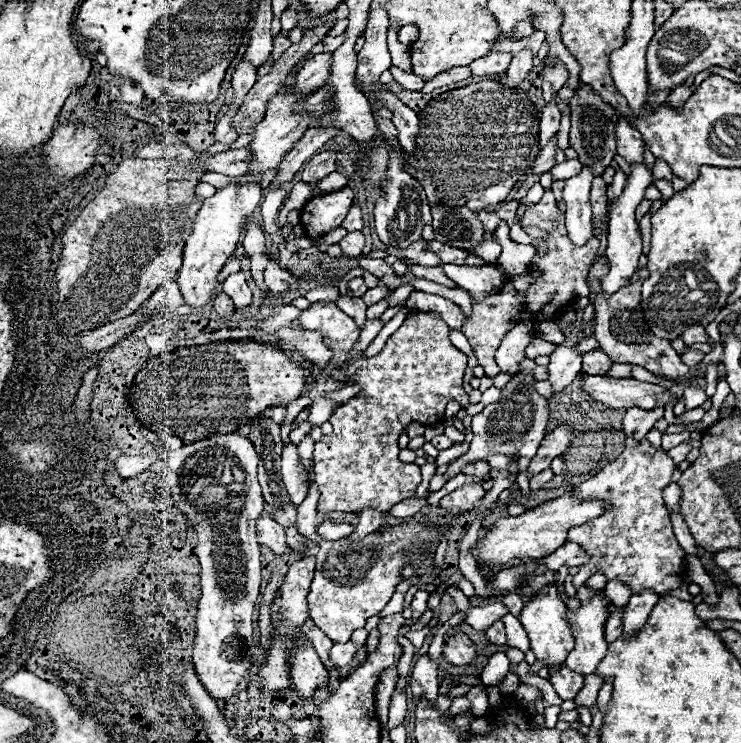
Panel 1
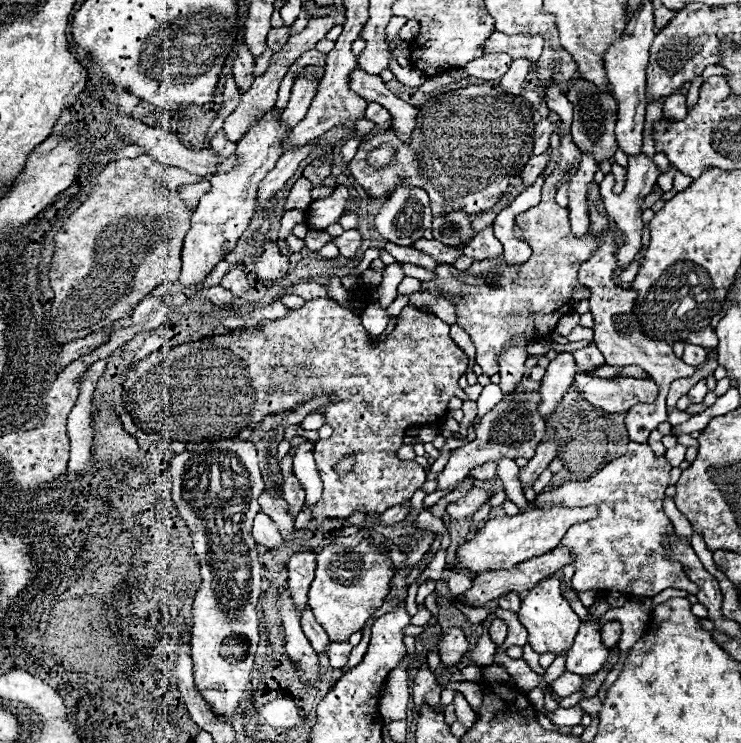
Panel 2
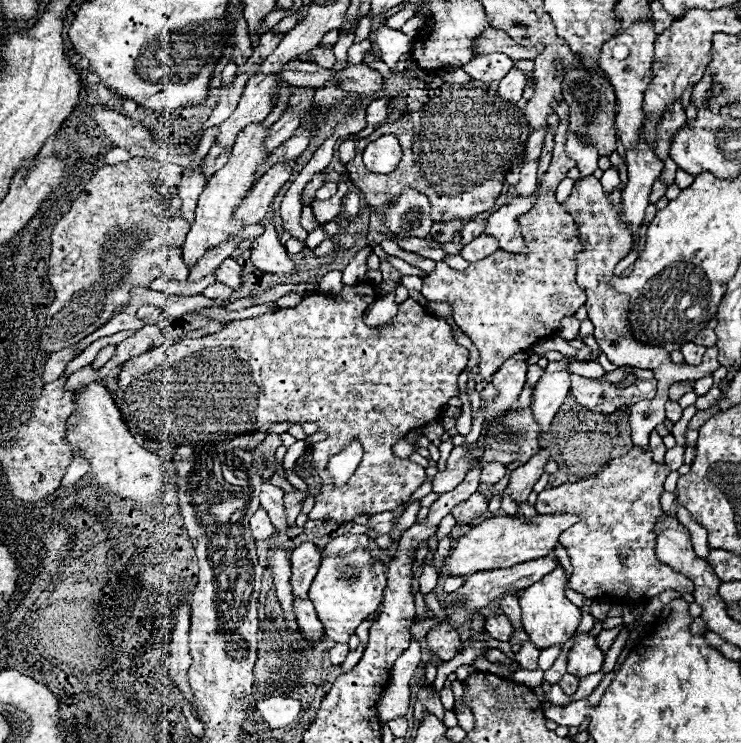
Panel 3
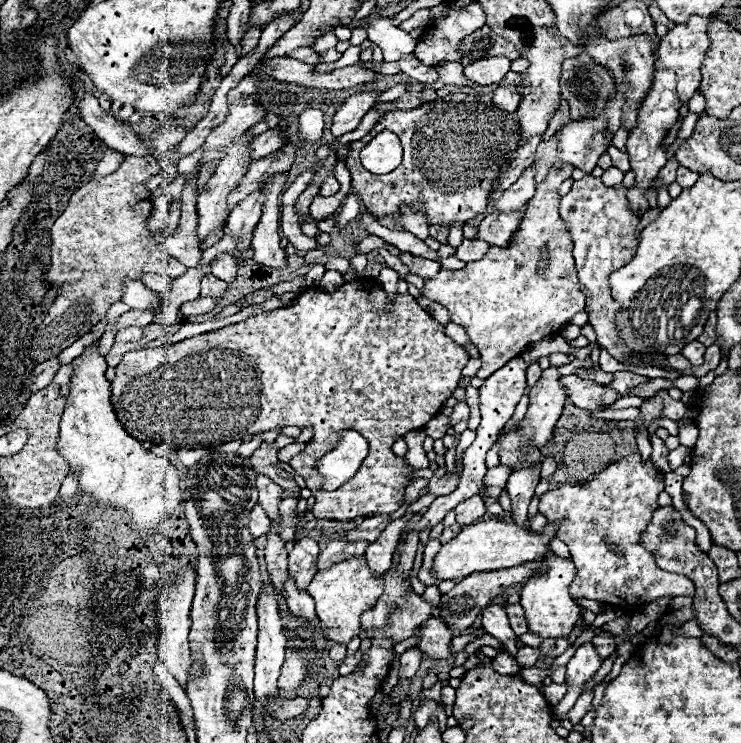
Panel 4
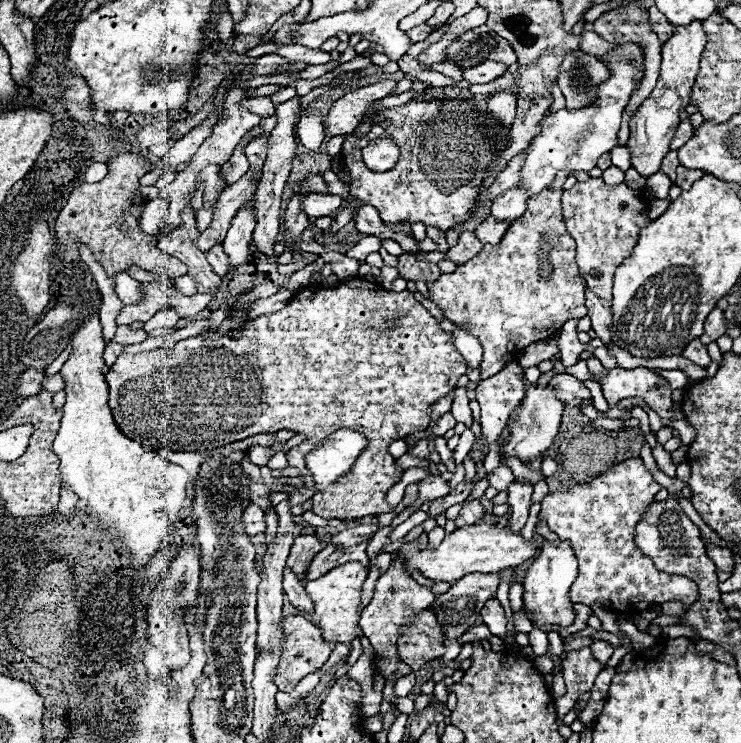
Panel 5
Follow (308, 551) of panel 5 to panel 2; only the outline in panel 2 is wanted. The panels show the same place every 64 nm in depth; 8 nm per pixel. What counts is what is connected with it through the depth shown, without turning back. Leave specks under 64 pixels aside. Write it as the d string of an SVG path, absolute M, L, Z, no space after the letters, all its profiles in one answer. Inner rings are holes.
M298 552L288 562L288 592L294 600L294 610L300 612L306 608L308 588L314 580L316 570L316 554L314 552Z

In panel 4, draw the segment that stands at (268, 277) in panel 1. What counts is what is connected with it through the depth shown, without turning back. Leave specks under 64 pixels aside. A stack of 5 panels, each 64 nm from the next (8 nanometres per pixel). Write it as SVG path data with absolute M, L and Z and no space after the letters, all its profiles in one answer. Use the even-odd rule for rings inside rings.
M286 172L276 174L276 178L266 188L266 204L262 218L256 226L256 232L252 236L252 260L260 266L268 268L286 268L288 260L284 254L284 248L280 248L280 236L278 236L278 220L280 220L280 194L286 184Z

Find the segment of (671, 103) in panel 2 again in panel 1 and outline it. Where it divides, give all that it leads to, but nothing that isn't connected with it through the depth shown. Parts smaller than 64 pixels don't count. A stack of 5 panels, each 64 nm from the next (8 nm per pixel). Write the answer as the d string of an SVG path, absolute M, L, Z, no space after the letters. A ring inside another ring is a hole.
M682 84L682 86L674 88L674 90L672 90L672 94L668 96L670 104L672 104L674 108L680 108L680 106L688 100L688 96L692 96L692 94L696 92L696 88L698 88L698 86L694 86L694 84L692 84L692 86L684 86L684 84Z

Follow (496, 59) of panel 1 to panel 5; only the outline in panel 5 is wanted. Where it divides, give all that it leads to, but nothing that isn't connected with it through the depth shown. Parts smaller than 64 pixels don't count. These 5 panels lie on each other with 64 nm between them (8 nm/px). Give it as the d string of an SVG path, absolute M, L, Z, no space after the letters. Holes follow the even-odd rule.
M484 60L478 66L466 68L464 70L464 80L468 80L470 84L488 84L496 78L500 78L506 72L506 64L494 62L494 60Z

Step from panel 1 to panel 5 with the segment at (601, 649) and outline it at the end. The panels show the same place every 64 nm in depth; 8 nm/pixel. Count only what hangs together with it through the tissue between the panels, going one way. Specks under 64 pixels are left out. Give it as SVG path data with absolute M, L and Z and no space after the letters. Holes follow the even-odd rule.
M588 646L570 652L570 656L562 664L562 674L566 680L566 694L554 702L558 718L564 718L576 706L576 700L582 692L592 690L594 680L600 674L600 670L602 666L600 662L596 662Z

